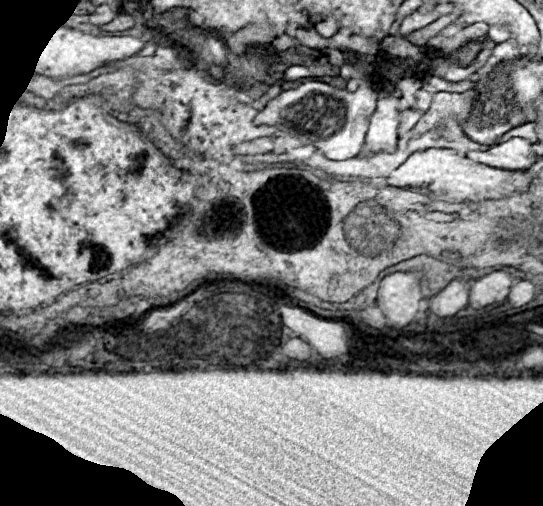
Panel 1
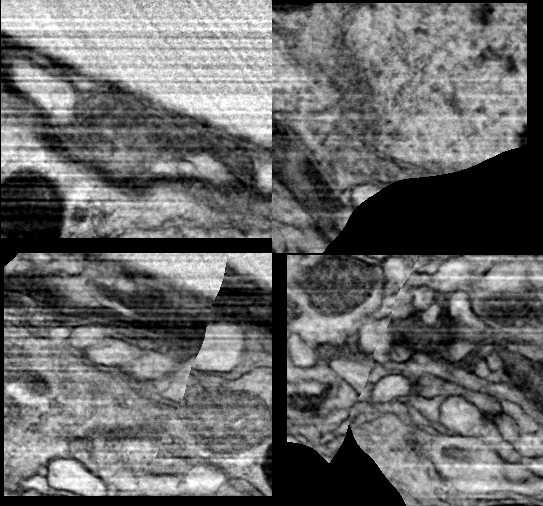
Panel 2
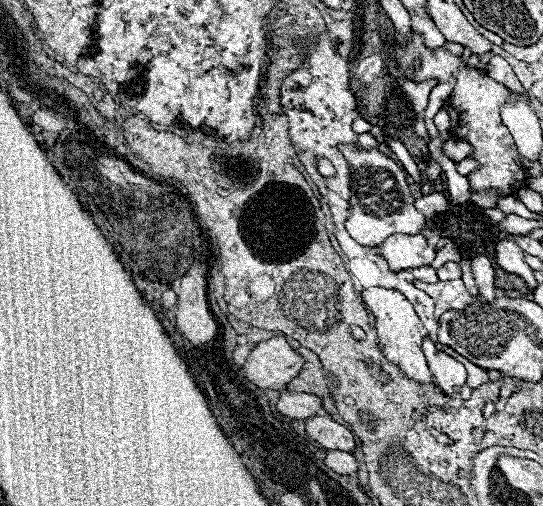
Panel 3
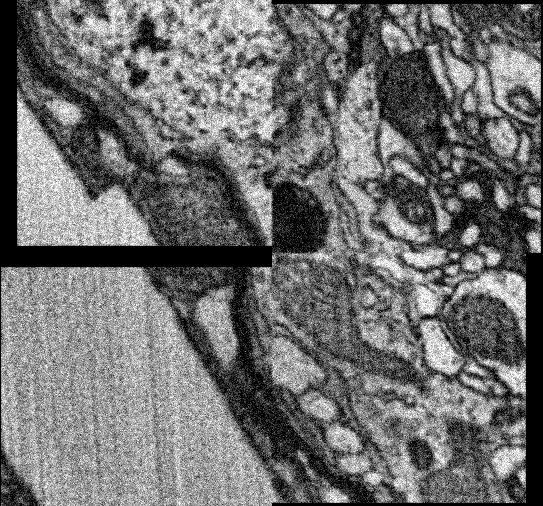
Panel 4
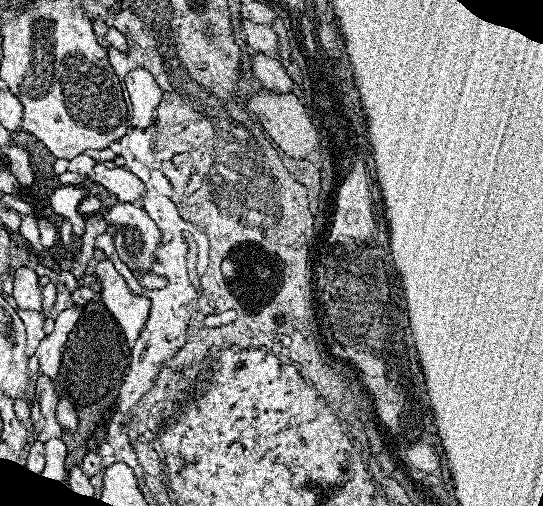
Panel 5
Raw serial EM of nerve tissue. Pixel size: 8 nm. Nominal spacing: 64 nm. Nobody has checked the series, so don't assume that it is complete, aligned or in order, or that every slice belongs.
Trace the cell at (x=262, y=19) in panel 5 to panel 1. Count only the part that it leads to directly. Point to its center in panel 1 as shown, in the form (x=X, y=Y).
(x=521, y=292)

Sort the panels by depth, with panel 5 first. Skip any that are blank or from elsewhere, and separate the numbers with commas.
5, 4, 2, 3, 1

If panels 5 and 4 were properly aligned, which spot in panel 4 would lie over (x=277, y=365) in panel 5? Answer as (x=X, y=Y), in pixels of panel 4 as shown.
(x=260, y=134)

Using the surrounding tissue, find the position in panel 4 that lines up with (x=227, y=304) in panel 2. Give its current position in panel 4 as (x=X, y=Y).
(x=265, y=408)

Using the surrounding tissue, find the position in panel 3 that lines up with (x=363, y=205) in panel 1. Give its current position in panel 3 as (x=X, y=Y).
(x=324, y=278)

